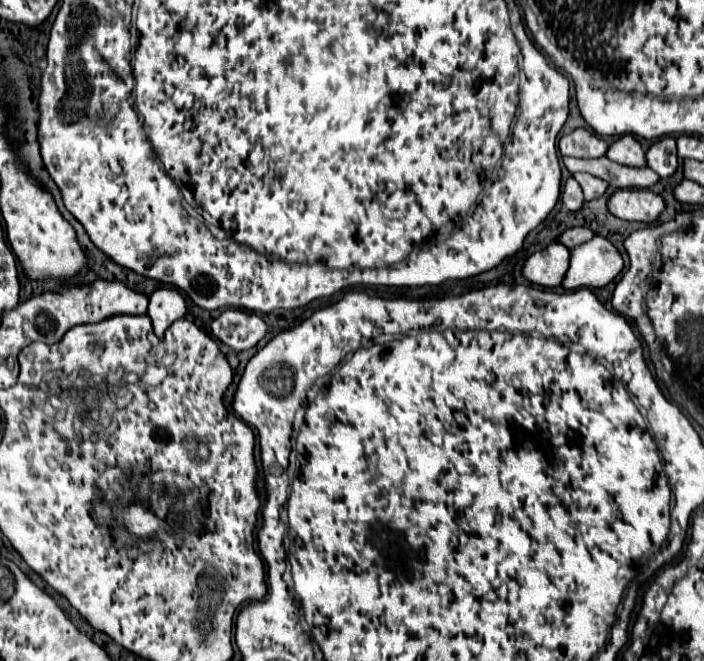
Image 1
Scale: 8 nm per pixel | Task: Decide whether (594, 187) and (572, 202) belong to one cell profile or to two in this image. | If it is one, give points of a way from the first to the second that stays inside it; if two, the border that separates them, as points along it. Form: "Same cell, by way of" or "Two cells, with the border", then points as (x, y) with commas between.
Two cells, with the border (572, 176), (579, 182), (581, 189), (583, 189), (584, 198), (586, 199), (586, 202)

